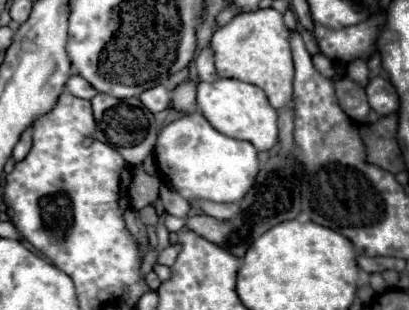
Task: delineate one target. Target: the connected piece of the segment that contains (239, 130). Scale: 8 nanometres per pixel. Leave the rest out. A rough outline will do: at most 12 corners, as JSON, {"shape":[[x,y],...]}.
{"shape":[[239,79],[199,83],[197,107],[217,131],[269,151],[277,111]]}

